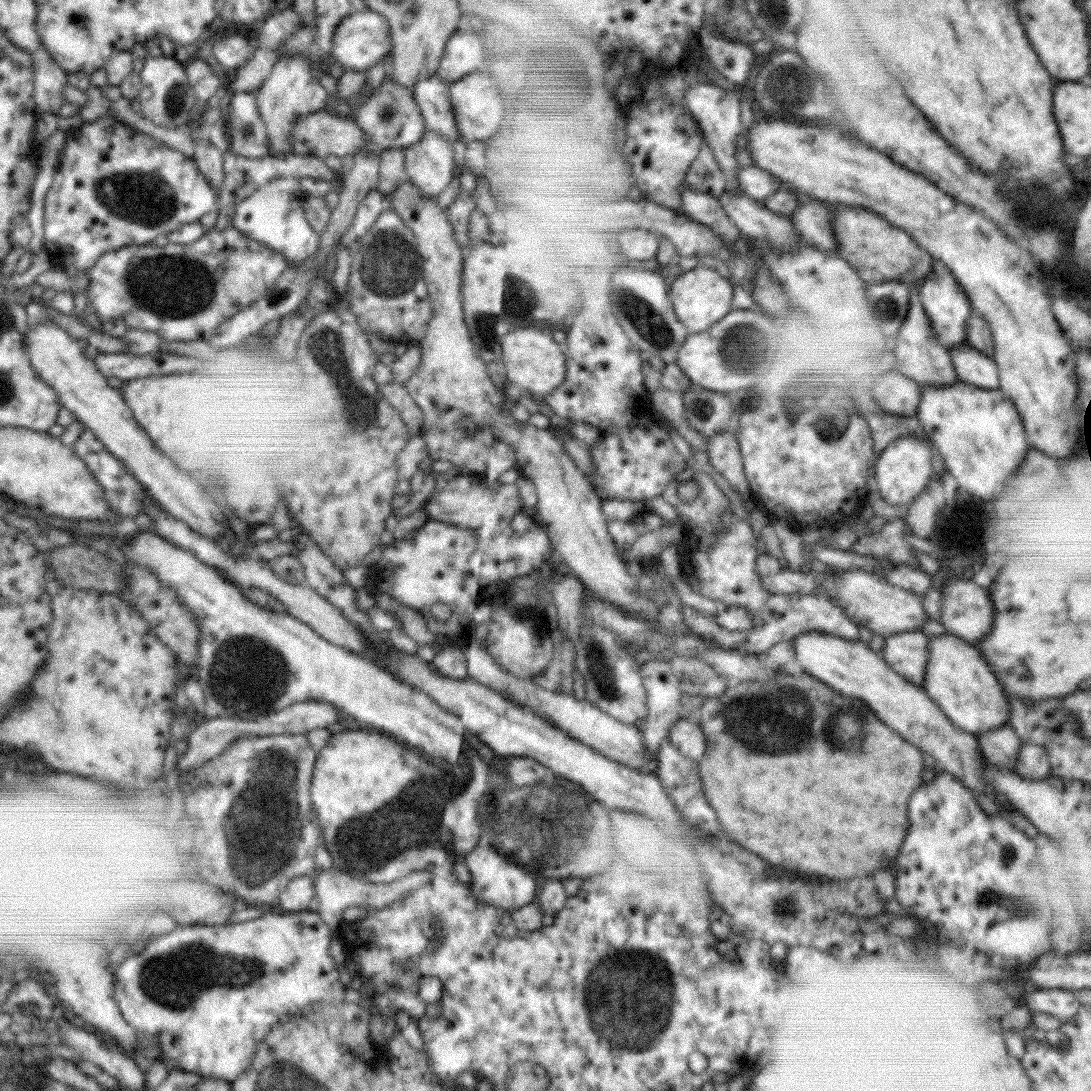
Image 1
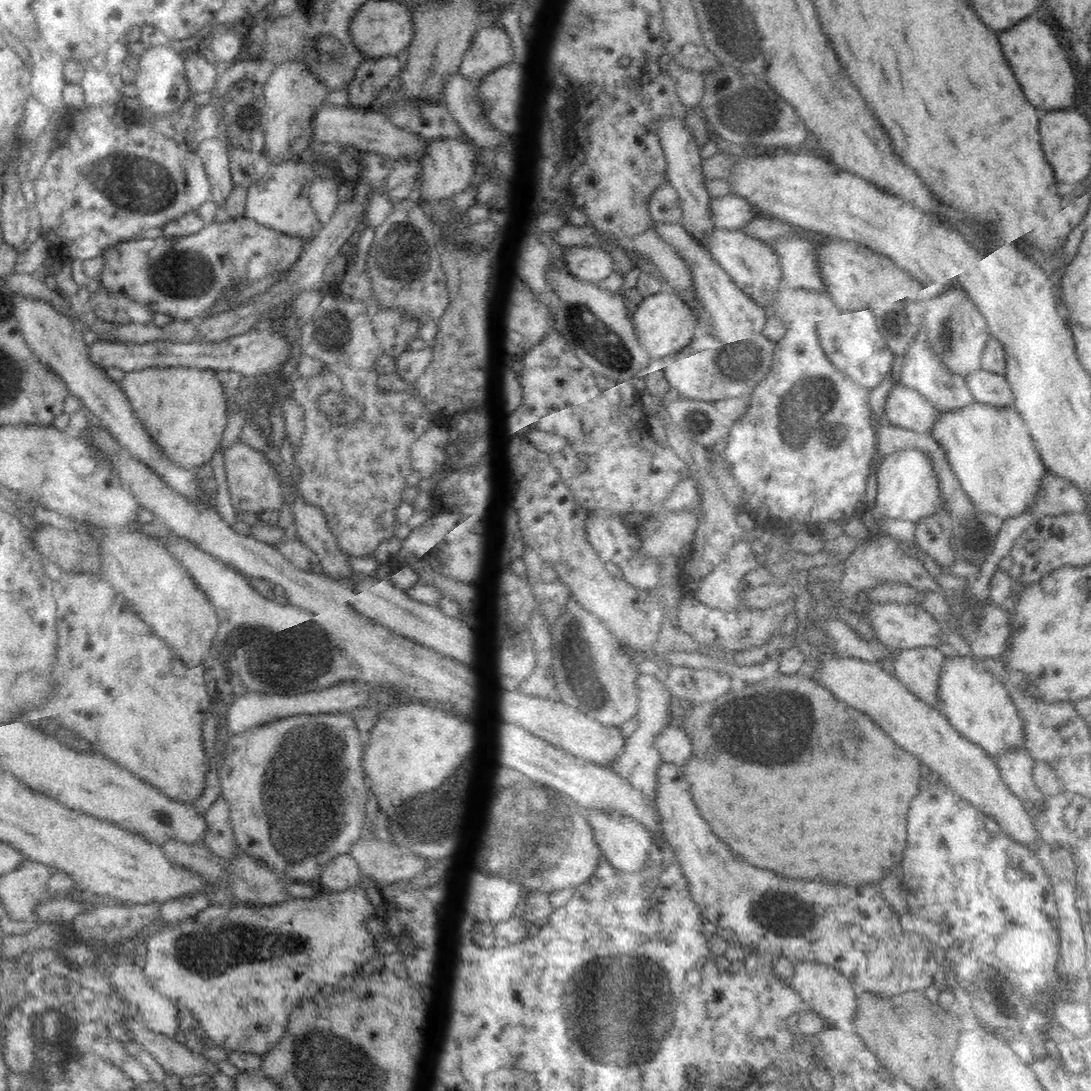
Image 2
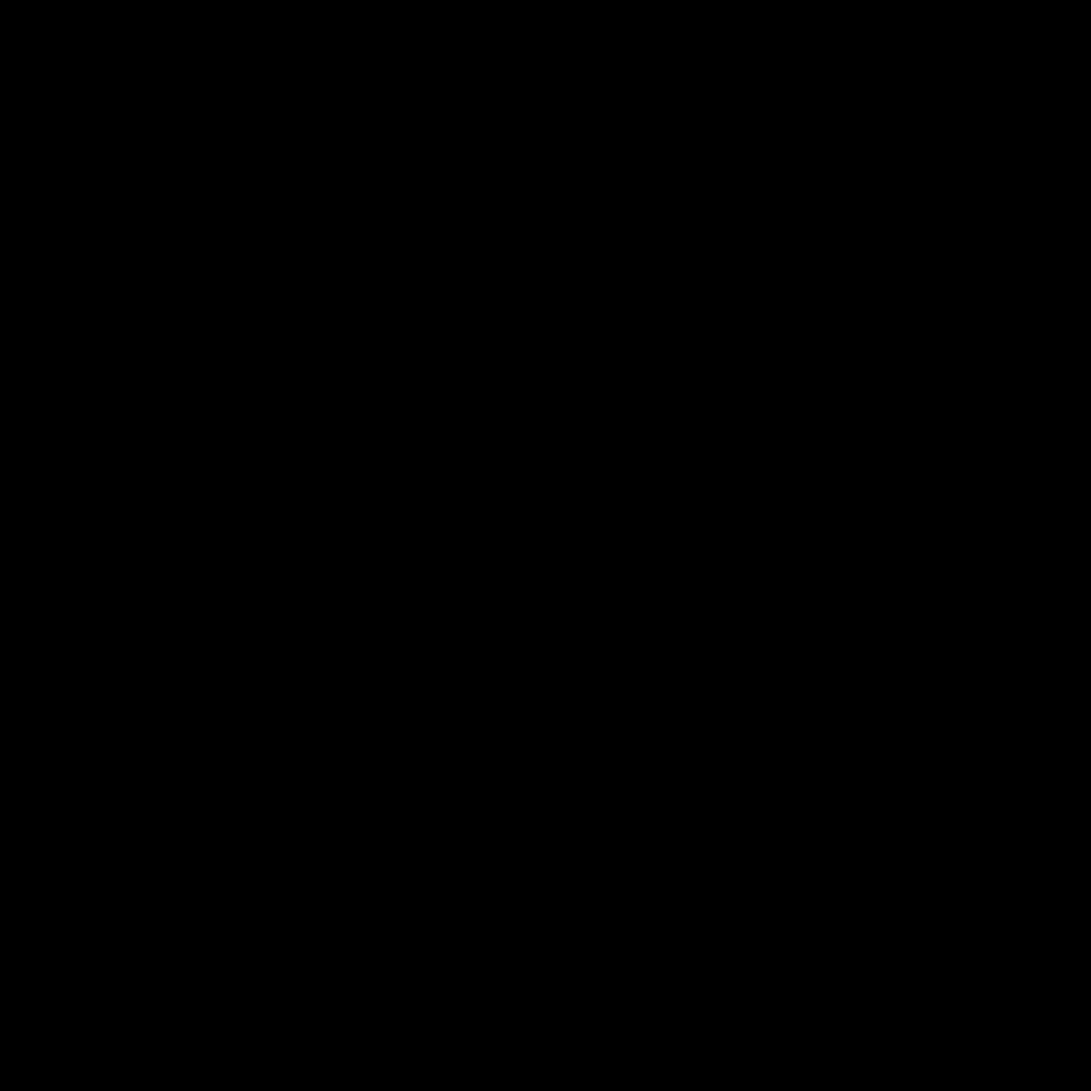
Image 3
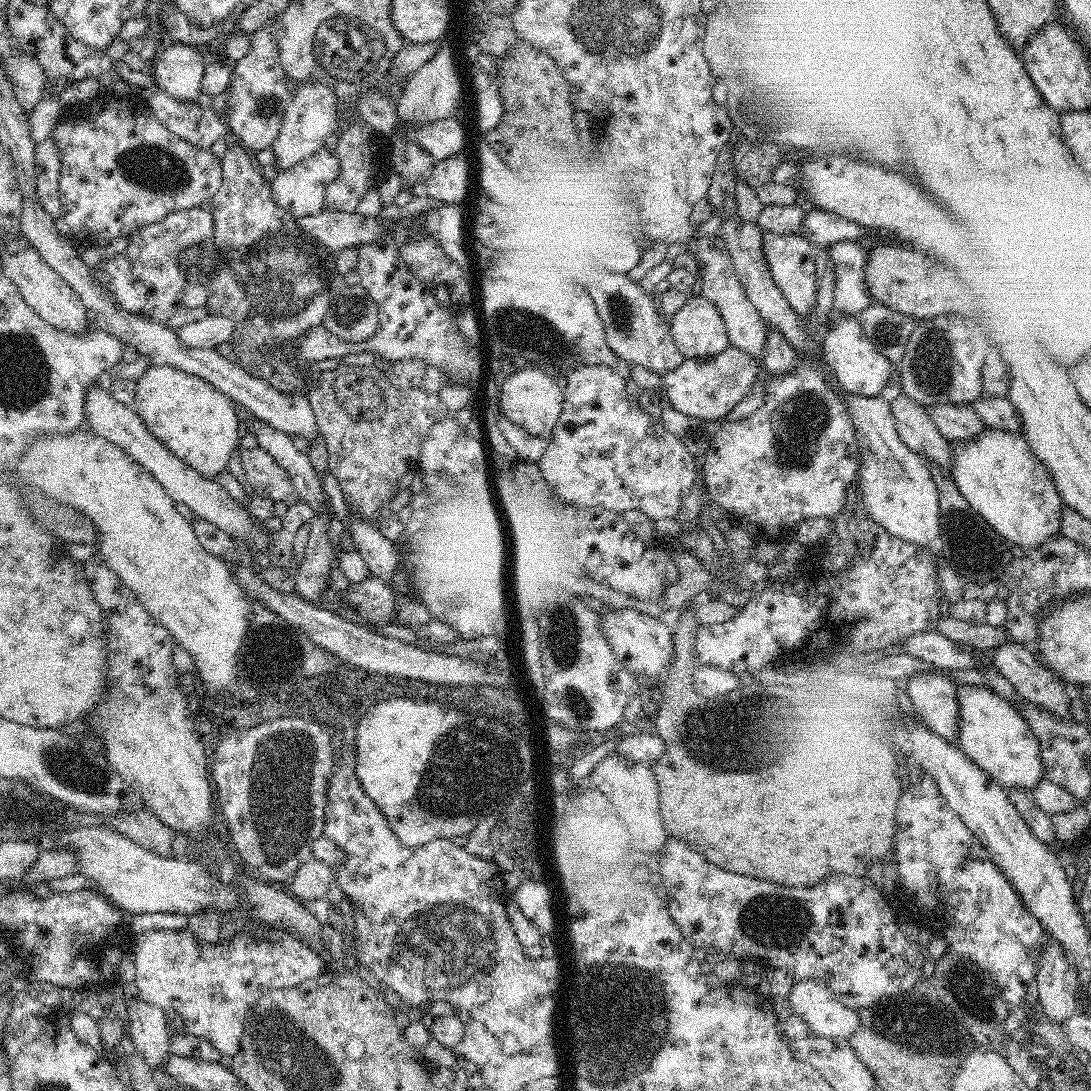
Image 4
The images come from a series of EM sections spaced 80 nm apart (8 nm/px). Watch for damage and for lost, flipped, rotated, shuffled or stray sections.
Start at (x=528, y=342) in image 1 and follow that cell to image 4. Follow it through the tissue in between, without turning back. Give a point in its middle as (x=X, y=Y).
(x=530, y=399)

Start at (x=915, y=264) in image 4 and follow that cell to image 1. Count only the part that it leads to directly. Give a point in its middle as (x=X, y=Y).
(x=881, y=253)

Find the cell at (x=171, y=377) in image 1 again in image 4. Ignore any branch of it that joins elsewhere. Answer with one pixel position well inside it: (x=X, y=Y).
(x=199, y=425)

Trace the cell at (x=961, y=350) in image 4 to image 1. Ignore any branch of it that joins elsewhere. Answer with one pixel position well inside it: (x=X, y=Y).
(x=946, y=303)

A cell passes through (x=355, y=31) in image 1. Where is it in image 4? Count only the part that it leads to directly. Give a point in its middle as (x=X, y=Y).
(x=422, y=14)

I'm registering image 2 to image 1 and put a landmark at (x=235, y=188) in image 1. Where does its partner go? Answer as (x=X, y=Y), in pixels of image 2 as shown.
(x=237, y=177)

